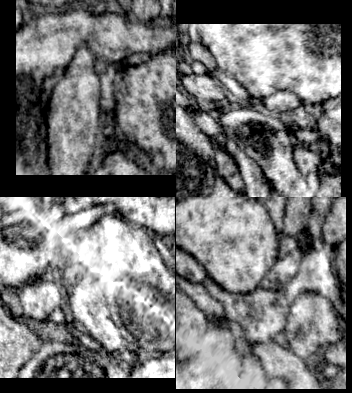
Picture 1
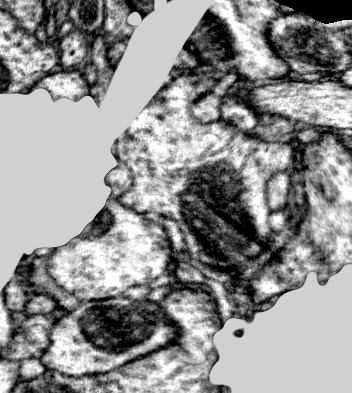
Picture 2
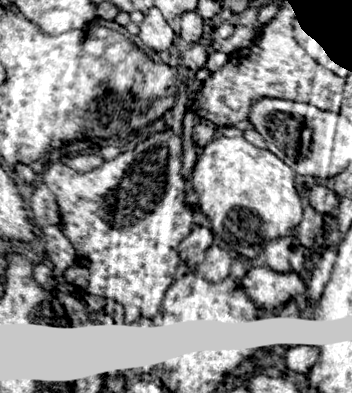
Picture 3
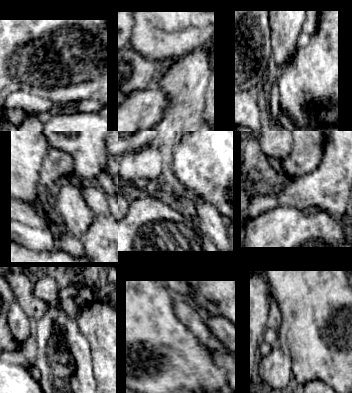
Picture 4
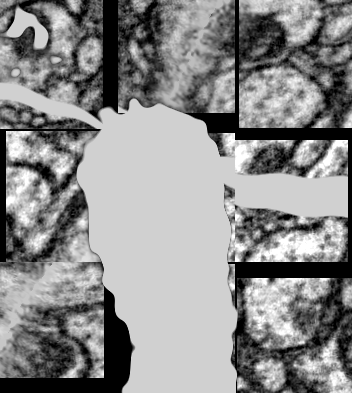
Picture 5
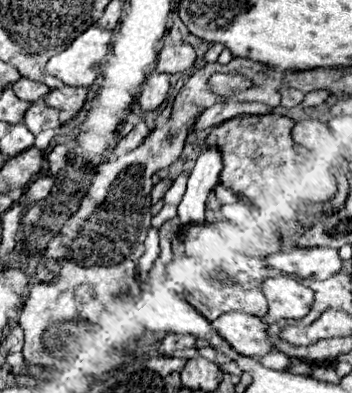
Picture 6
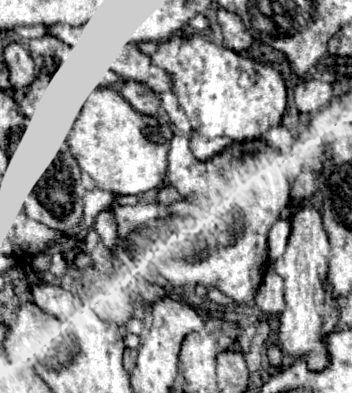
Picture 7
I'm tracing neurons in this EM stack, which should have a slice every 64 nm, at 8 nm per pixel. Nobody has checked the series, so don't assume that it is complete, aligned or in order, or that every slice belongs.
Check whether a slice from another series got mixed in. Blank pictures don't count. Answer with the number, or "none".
6

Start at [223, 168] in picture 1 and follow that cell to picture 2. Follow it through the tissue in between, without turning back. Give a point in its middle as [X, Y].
[185, 273]

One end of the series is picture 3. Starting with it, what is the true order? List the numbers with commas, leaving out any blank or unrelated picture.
3, 2, 5, 7, 4, 1

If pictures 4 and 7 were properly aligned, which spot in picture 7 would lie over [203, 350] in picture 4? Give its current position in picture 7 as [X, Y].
[164, 85]

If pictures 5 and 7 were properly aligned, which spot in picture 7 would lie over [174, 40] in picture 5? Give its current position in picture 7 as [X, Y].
[46, 232]

